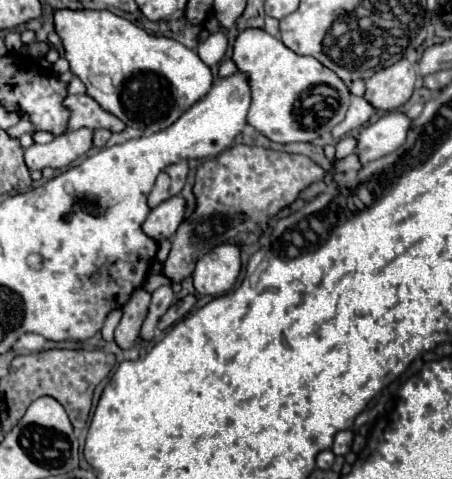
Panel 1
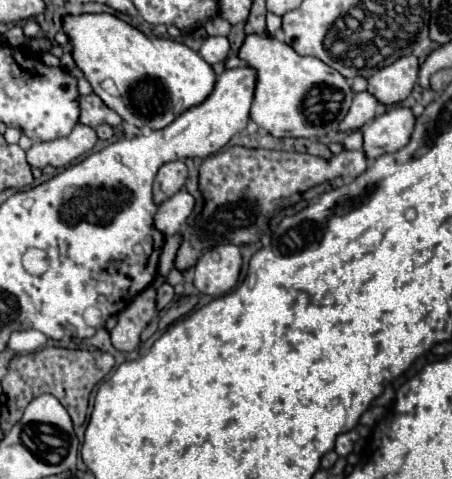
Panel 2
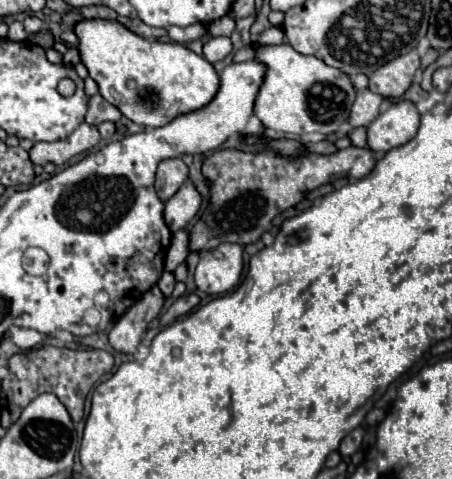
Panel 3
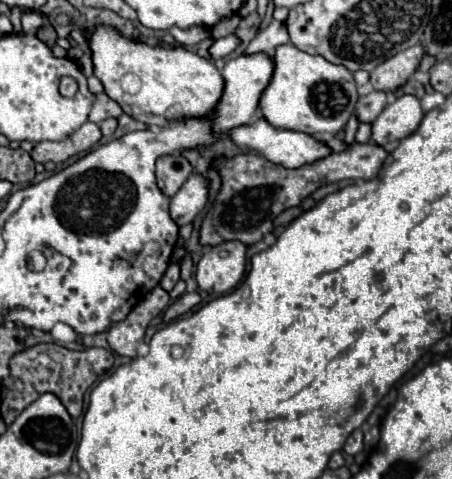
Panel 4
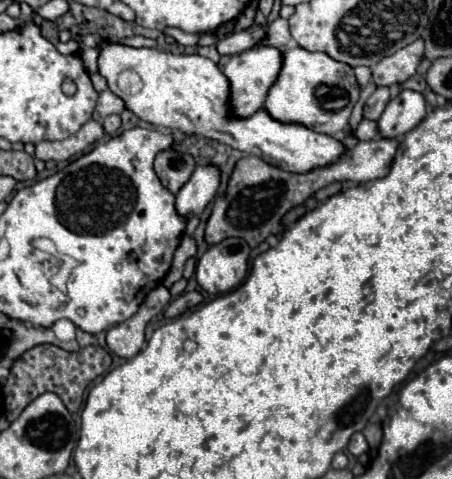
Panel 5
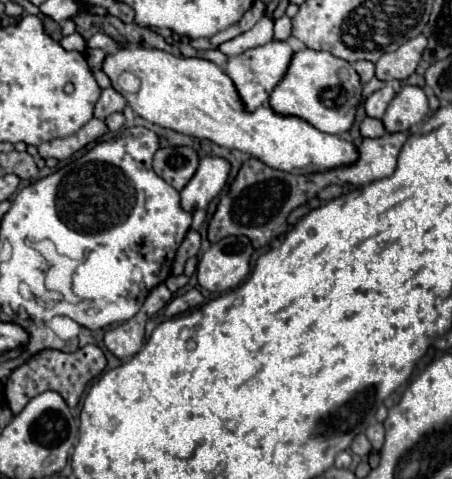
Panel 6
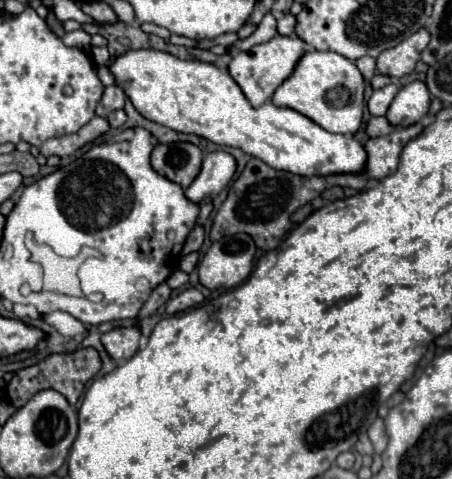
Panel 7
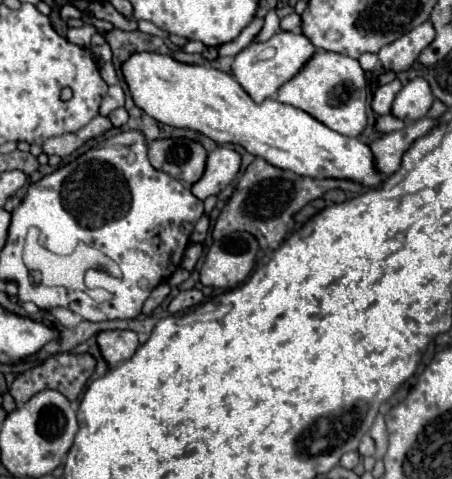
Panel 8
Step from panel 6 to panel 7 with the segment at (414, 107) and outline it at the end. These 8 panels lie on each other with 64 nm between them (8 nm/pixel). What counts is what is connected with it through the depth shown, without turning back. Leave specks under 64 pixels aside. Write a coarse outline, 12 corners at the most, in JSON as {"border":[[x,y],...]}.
{"border":[[424,82],[406,84],[388,108],[392,126],[418,124],[430,106]]}

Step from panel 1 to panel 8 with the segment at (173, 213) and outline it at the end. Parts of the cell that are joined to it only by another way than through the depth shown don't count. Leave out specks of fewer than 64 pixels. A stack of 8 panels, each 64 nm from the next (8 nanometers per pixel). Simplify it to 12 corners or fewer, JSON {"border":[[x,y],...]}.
{"border":[[226,146],[208,154],[206,170],[190,192],[204,202],[240,170],[240,154]]}

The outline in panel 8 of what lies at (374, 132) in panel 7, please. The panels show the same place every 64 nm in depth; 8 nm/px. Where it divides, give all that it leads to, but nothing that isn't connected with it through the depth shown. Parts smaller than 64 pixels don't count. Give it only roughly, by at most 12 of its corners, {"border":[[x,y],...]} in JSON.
{"border":[[392,114],[378,116],[374,130],[388,134],[404,128]]}

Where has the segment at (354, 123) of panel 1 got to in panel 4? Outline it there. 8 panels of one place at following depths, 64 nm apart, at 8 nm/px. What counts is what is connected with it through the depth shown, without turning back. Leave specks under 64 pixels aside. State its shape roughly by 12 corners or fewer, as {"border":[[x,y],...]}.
{"border":[[370,92],[356,102],[358,122],[372,124],[386,106],[384,92]]}

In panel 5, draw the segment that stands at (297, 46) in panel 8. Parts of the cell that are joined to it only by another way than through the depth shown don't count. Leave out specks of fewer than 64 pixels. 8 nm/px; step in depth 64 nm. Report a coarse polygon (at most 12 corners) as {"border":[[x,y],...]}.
{"border":[[258,46],[228,60],[234,118],[262,108],[282,66],[278,48]]}

